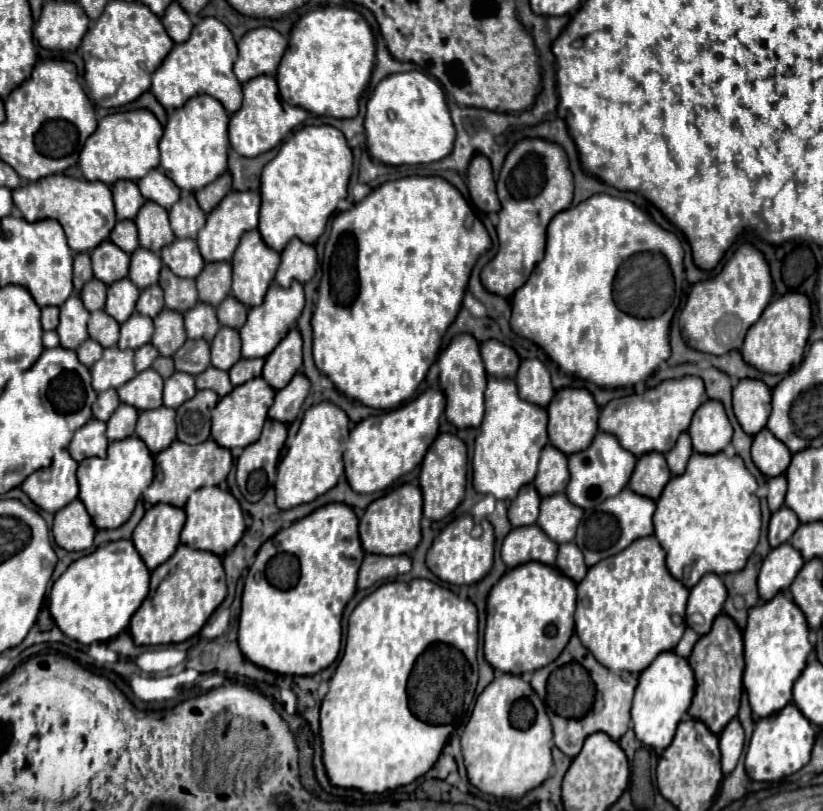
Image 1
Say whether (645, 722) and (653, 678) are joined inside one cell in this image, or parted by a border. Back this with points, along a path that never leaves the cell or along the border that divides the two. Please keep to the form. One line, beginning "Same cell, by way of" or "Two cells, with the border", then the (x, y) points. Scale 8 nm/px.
Same cell, by way of (649, 722)

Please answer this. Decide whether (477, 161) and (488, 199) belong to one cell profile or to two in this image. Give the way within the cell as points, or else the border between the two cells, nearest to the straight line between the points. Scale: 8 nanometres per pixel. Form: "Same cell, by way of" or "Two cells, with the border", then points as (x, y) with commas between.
Same cell, by way of (482, 181)

